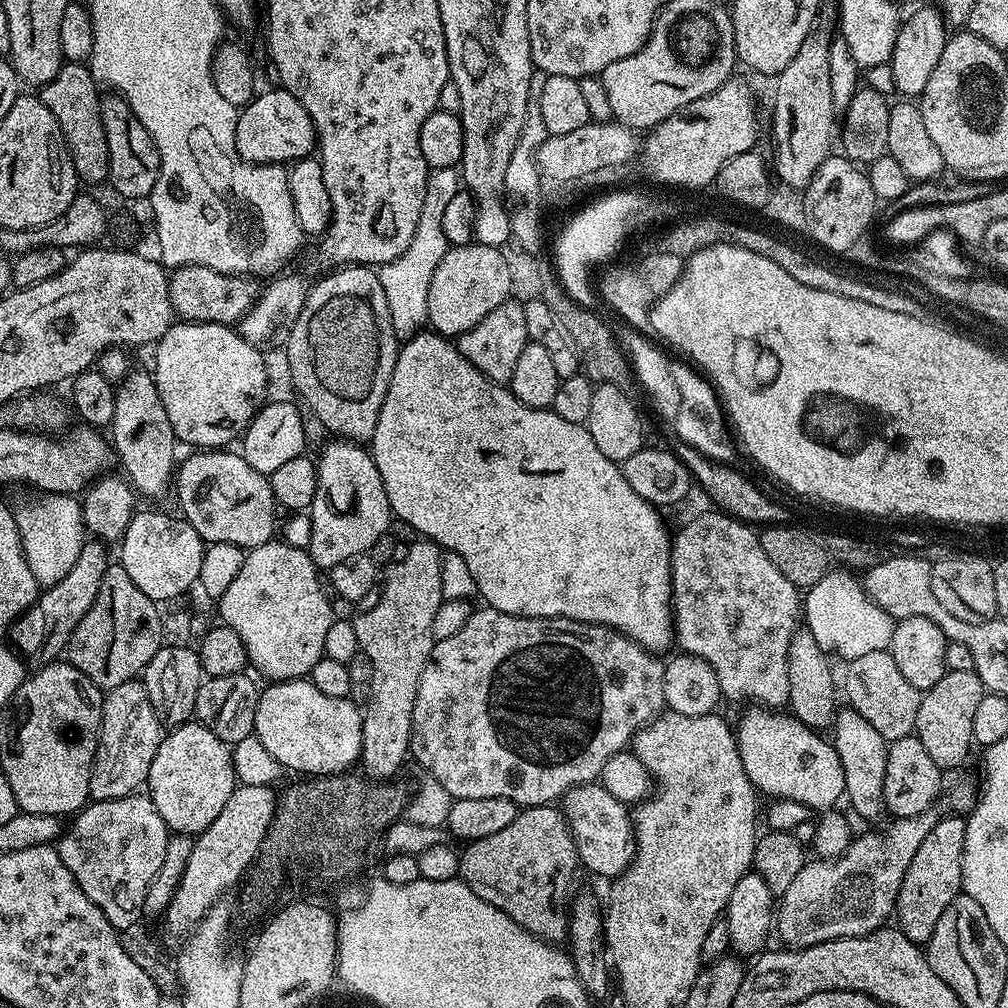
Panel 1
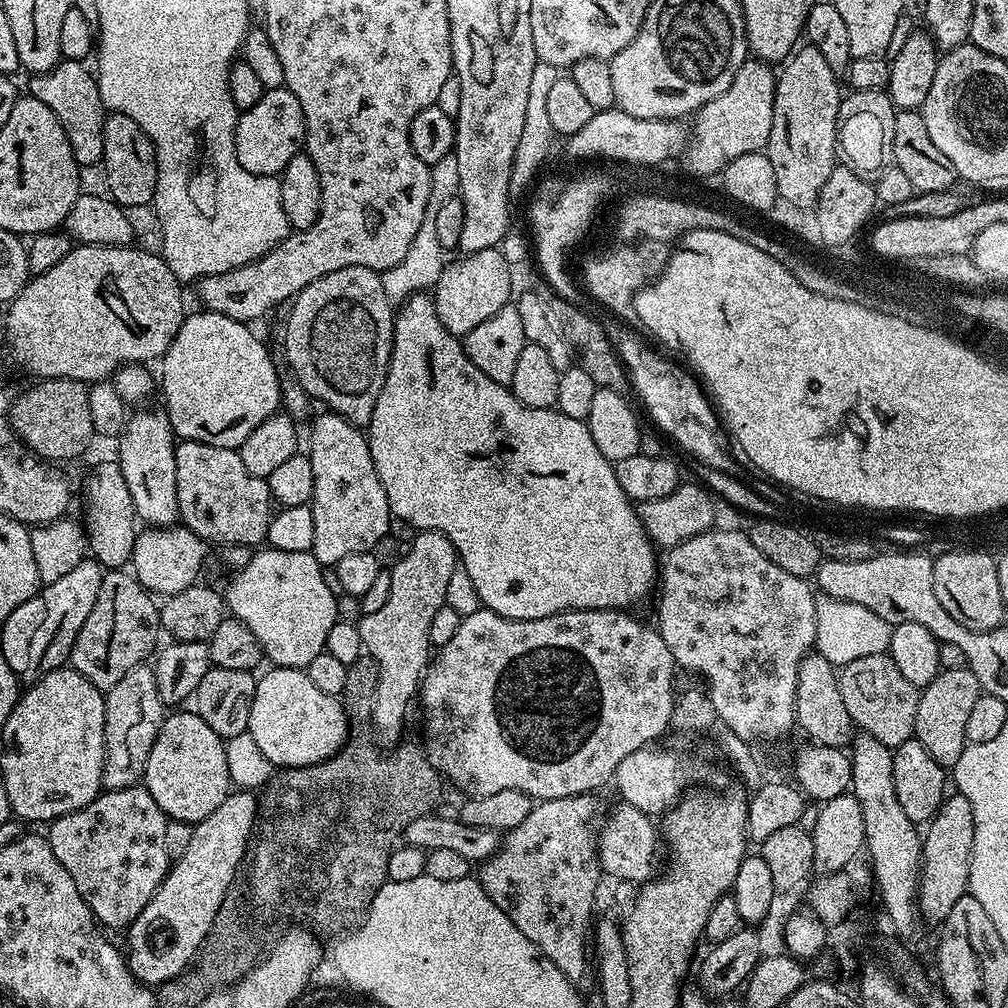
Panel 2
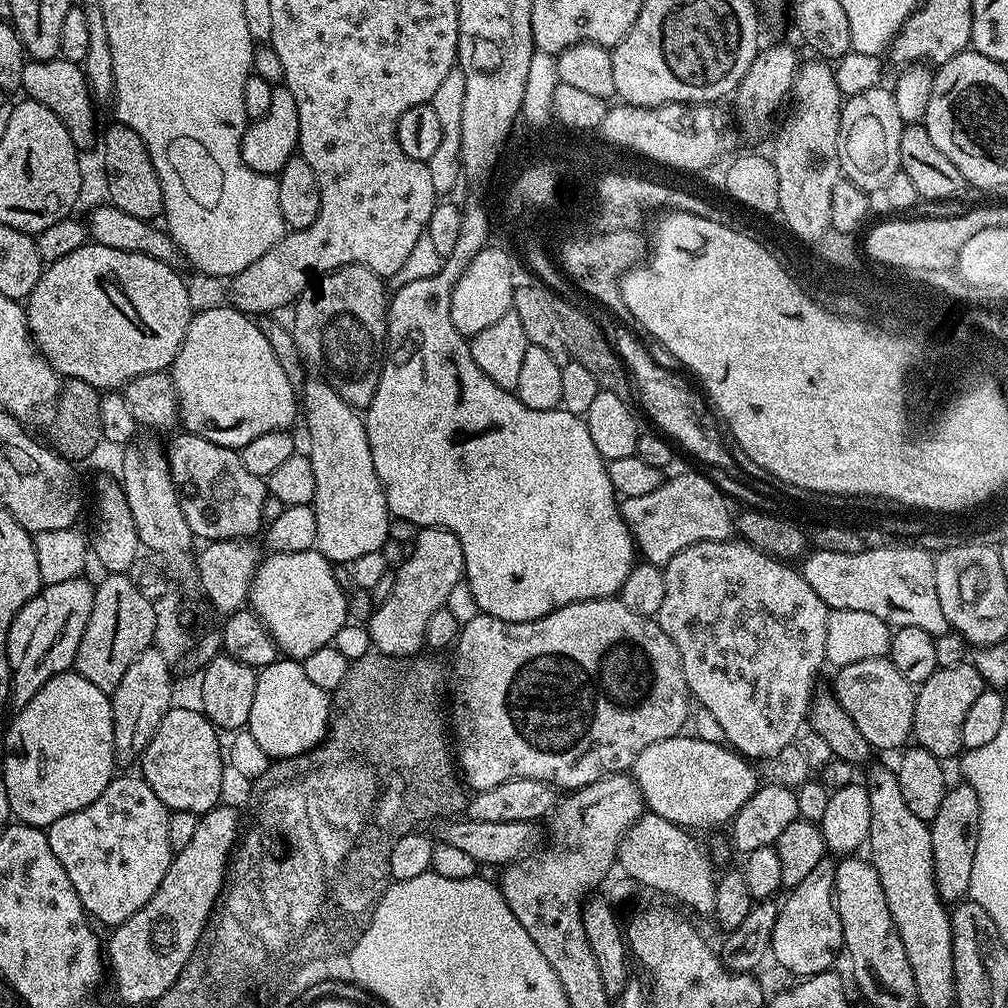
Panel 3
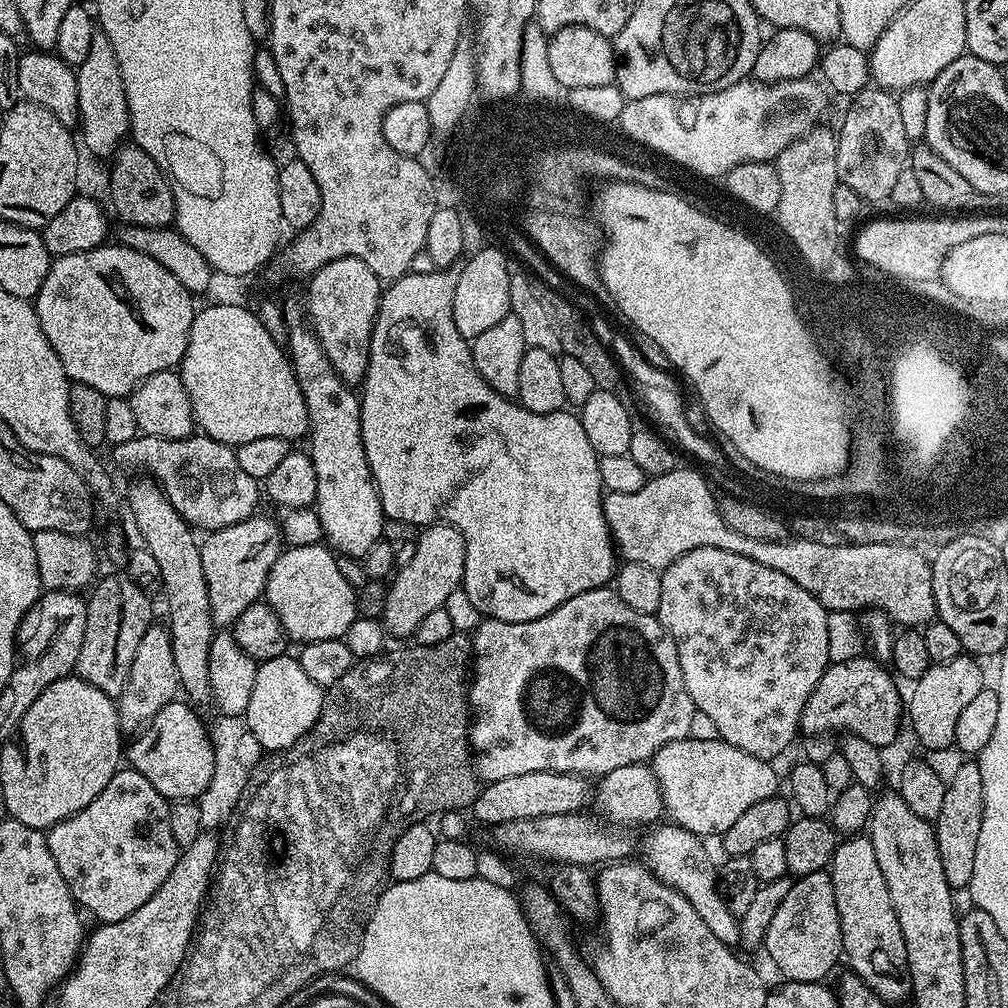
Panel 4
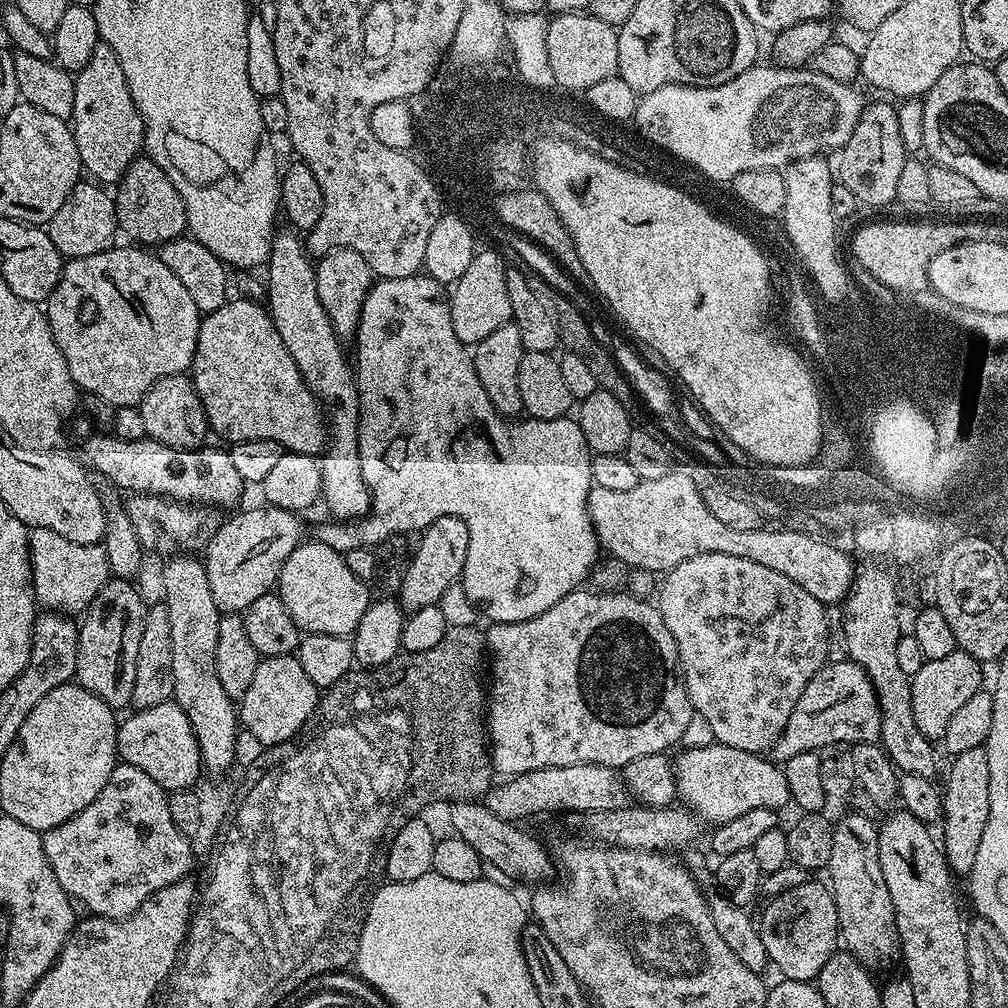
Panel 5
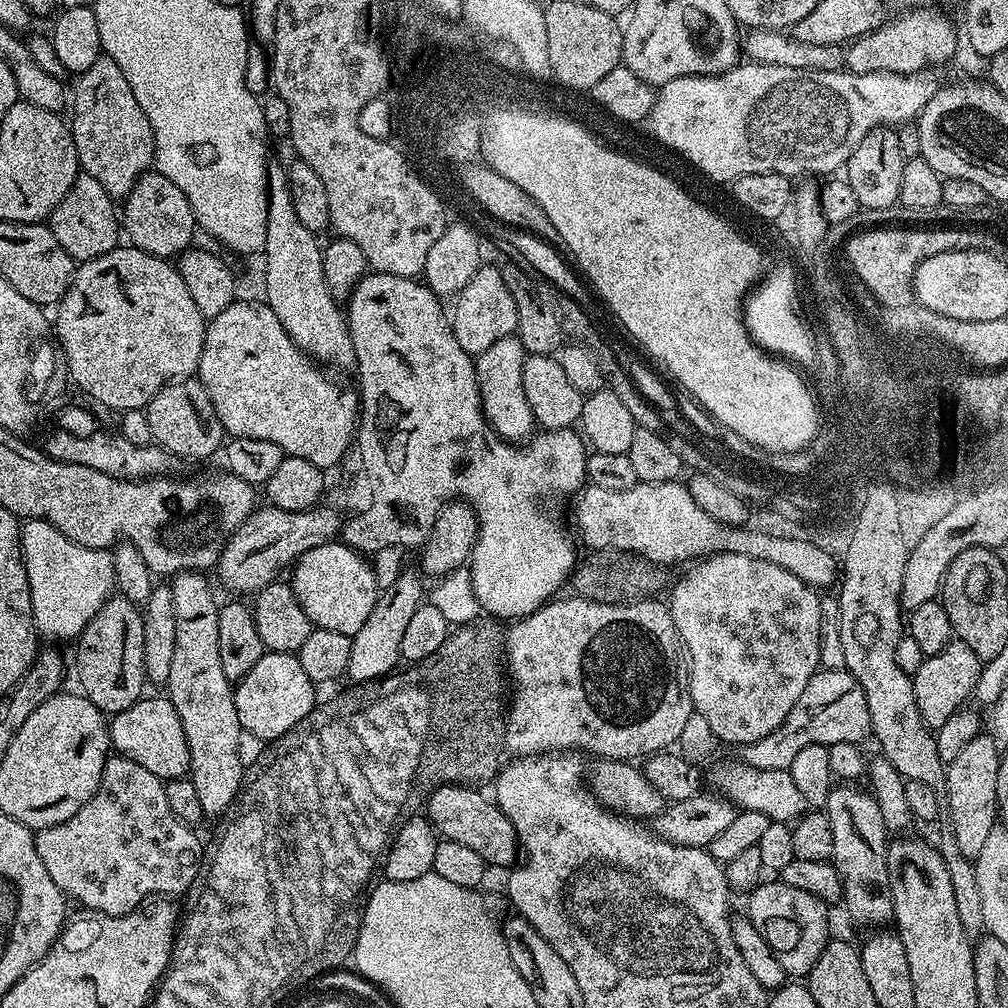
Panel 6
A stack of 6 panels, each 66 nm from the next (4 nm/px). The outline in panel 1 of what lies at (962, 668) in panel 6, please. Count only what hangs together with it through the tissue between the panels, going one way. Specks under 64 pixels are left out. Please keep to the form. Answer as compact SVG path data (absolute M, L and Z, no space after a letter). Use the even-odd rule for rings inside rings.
M972 670L947 671L921 695L914 734L941 770L960 768L967 762L974 749L974 713L984 695L984 684Z

